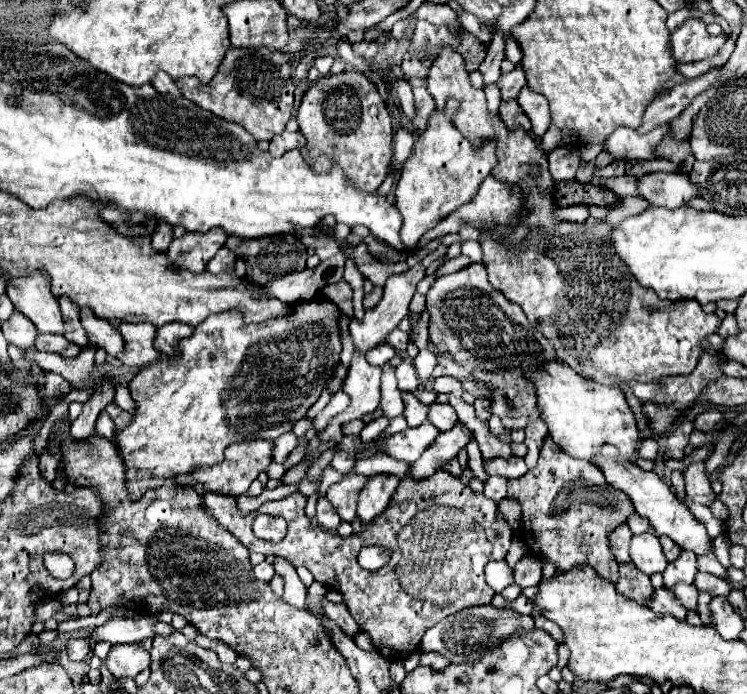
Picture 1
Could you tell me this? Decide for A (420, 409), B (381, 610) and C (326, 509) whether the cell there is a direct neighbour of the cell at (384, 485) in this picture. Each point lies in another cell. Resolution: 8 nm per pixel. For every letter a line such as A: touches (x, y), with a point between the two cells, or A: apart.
A: apart
B: touches (387, 507)
C: apart

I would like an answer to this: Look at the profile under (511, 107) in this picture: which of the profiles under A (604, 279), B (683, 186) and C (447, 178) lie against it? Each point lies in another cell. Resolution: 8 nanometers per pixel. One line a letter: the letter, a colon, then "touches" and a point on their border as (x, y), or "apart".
A: touches (510, 128)
B: apart
C: apart

